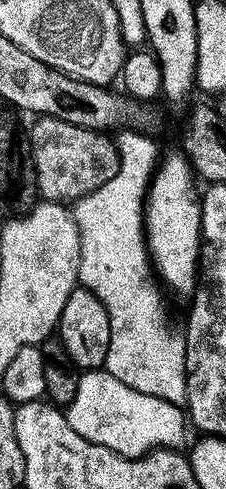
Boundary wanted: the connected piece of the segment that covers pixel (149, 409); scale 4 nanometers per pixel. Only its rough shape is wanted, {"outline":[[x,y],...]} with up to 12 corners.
{"outline":[[106,370],[81,375],[66,415],[82,438],[135,458],[185,447],[181,405]]}

